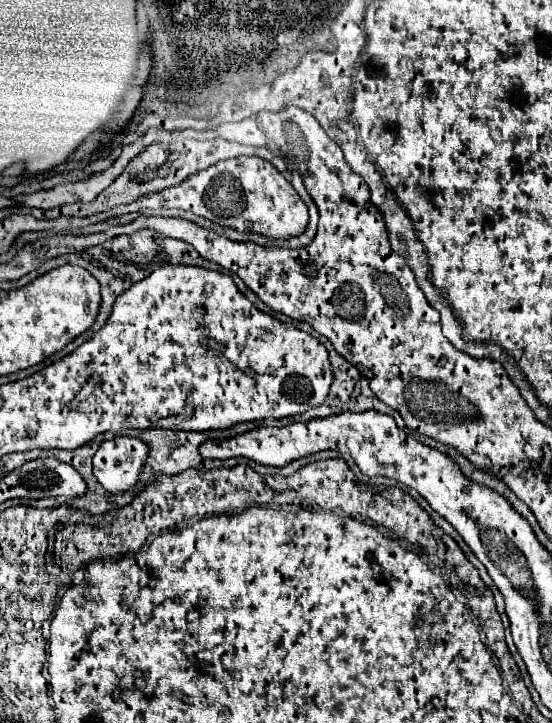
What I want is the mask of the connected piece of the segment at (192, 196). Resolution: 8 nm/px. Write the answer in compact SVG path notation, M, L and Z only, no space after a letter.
M237 157L219 161L201 173L191 175L177 187L157 193L161 197L159 207L175 207L191 211L217 225L231 227L235 231L253 231L269 239L297 237L307 229L307 205L295 193L291 183L269 163L259 157Z

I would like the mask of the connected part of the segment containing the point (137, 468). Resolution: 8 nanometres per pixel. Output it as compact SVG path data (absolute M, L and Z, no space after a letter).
M137 437L103 441L93 457L93 475L109 493L127 491L136 484L148 455L148 445Z

